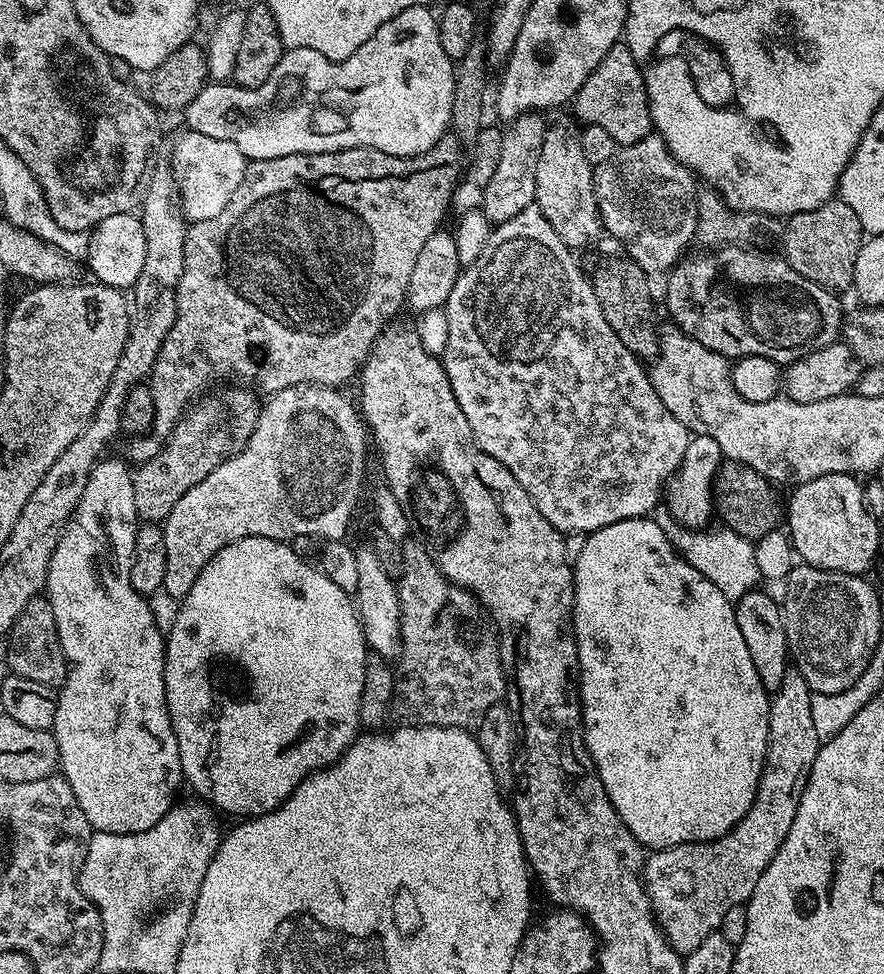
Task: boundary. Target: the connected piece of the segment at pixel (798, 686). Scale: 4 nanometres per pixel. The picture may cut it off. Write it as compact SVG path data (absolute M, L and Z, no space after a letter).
M795 670L788 671L782 678L782 686L771 693L768 705L768 749L754 802L748 813L725 836L697 844L661 848L645 859L642 873L644 891L652 903L656 923L664 931L664 937L675 952L687 954L698 950L705 938L719 929L728 909L739 904L747 905L754 894L754 886L758 886L758 878L762 878L762 870L770 866L770 858L778 854L778 846L782 846L786 834L790 834L794 814L798 814L798 802L802 802L802 790L806 790L808 775L822 743L818 738L818 730L814 730L814 718L810 718L813 695L806 678L802 678L802 674Z

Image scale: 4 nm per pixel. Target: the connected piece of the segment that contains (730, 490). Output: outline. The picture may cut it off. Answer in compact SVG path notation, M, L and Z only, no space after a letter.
M725 459L712 480L712 506L717 517L721 516L729 529L739 532L746 539L757 542L767 532L777 531L782 520L782 504L772 493L773 485L745 464Z

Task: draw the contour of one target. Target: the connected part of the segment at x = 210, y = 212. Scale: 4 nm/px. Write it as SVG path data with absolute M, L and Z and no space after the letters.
M189 131L183 135L176 144L176 157L170 160L176 187L182 197L182 211L189 221L214 218L214 214L230 202L230 194L234 194L244 180L244 155L234 142L222 142L222 138L210 138L207 134Z

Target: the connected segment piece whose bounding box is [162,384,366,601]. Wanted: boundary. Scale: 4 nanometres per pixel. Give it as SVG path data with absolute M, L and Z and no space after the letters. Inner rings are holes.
M299 384L290 386L286 390L278 390L267 397L266 403L261 410L258 418L257 429L250 436L244 449L233 453L228 460L224 460L212 473L207 474L202 482L186 491L182 498L175 502L173 509L162 522L164 530L164 545L166 546L166 574L162 587L170 594L174 594L176 600L183 600L186 594L190 594L190 586L194 586L194 578L202 574L206 562L222 546L230 546L230 542L238 542L242 538L270 538L271 540L282 540L293 542L300 536L317 538L321 536L321 541L341 540L348 535L348 522L352 518L352 510L356 506L356 498L360 494L360 483L364 480L364 440L366 444L366 425L358 411L357 405L352 404L343 396L343 391L337 390L332 386L322 384Z

